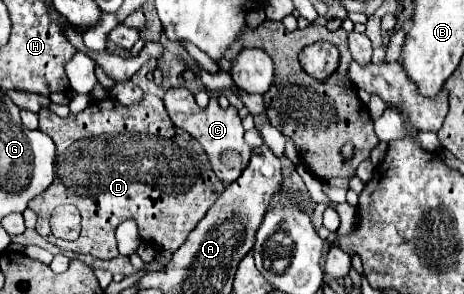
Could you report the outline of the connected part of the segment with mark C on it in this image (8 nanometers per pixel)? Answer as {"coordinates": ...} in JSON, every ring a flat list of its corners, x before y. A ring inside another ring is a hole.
{"coordinates":[[175,86,169,88,165,98,165,108,169,112,169,118,173,120,173,124,185,132,189,132,205,150,205,154,209,156,209,162,213,166,213,172,227,184,231,184,235,178,239,178,241,170,245,170,249,158,251,158,251,148,243,142,243,126,241,126,241,118,237,116,237,108,229,106,229,108,221,108,217,104,217,98,211,96,209,106,203,110,197,106,193,94,183,88,183,86]]}

